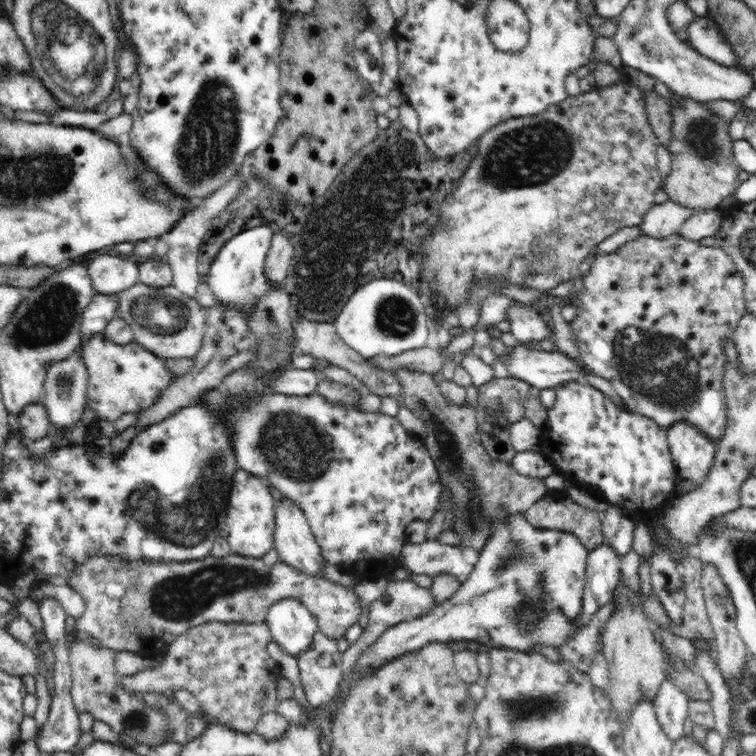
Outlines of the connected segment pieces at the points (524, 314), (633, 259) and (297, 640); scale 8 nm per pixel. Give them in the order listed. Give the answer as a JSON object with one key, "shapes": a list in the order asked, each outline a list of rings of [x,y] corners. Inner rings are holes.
{"shapes":[[[[510,305],[506,309],[505,319],[510,322],[509,332],[520,343],[540,341],[552,334],[552,330],[541,319],[541,315],[528,305]]],[[[674,232],[666,240],[650,238],[645,234],[628,241],[614,253],[600,254],[593,260],[590,270],[583,277],[583,286],[577,306],[577,315],[570,321],[573,338],[579,350],[579,360],[594,374],[606,379],[612,388],[620,395],[627,407],[642,416],[654,420],[661,428],[668,430],[676,422],[688,422],[700,430],[701,434],[708,435],[715,443],[720,442],[721,436],[726,432],[727,401],[723,388],[724,366],[726,366],[726,355],[724,355],[724,340],[733,338],[734,331],[740,318],[746,312],[746,299],[743,295],[743,276],[737,271],[735,261],[730,255],[718,246],[704,247],[699,240],[690,240],[682,237],[680,233]]],[[[292,597],[272,605],[264,621],[270,627],[273,641],[294,656],[310,648],[318,631],[315,617],[301,601]]]]}

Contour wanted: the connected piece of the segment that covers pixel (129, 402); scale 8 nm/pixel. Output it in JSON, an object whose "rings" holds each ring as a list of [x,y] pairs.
{"rings":[[[100,332],[81,344],[80,355],[84,357],[84,365],[88,371],[87,409],[96,412],[99,419],[106,419],[111,423],[123,414],[151,408],[174,380],[174,376],[164,365],[165,359],[160,360],[135,340],[120,346],[106,340]]]}

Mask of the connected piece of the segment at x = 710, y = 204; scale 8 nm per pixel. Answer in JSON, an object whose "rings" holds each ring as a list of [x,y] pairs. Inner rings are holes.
{"rings":[[[674,92],[673,96],[675,99],[670,105],[673,120],[672,138],[666,146],[671,154],[671,170],[663,182],[664,191],[673,203],[699,211],[716,209],[720,202],[734,194],[735,189],[740,185],[740,180],[737,179],[739,168],[732,152],[733,141],[728,135],[728,121],[712,113],[705,102],[686,98]]]}

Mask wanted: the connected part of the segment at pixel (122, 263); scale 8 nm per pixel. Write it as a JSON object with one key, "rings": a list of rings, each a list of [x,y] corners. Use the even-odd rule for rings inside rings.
{"rings":[[[102,254],[88,262],[88,272],[96,292],[116,295],[139,282],[137,265],[120,256]]]}

